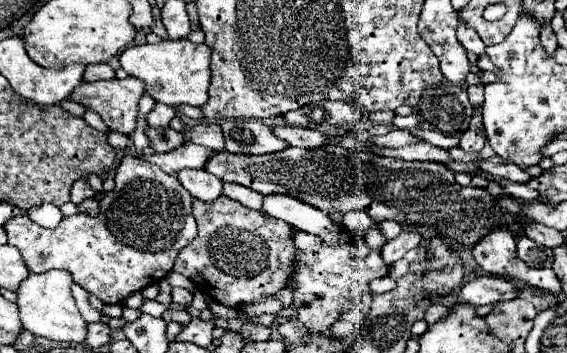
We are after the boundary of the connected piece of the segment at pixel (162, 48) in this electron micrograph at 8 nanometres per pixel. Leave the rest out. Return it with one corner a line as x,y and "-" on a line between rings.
188,39
182,41
160,41
158,45
138,45
128,47
120,55
122,69
146,81
146,91
158,103
166,103
172,107
178,105
194,105
202,107
208,101
208,85
212,79
210,71
210,47
208,45
194,45

